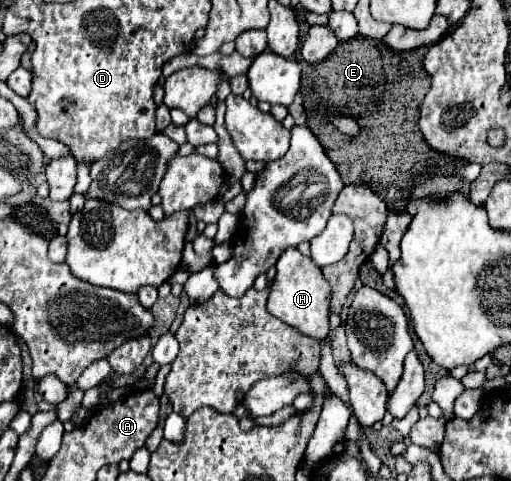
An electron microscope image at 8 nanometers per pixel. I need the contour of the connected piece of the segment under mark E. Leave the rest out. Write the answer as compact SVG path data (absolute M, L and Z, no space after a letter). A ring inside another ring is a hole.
M356 36L348 42L340 42L328 60L324 58L324 62L316 66L300 60L300 94L308 116L306 126L324 146L344 184L364 182L374 188L388 208L396 210L404 210L404 200L408 198L414 178L434 168L438 158L438 152L428 148L418 128L420 104L430 88L430 76L422 66L426 52L428 46L394 52L384 40ZM384 72L404 72L404 76L388 80ZM326 114L350 116L360 122L362 132L358 136L346 136L326 120Z

